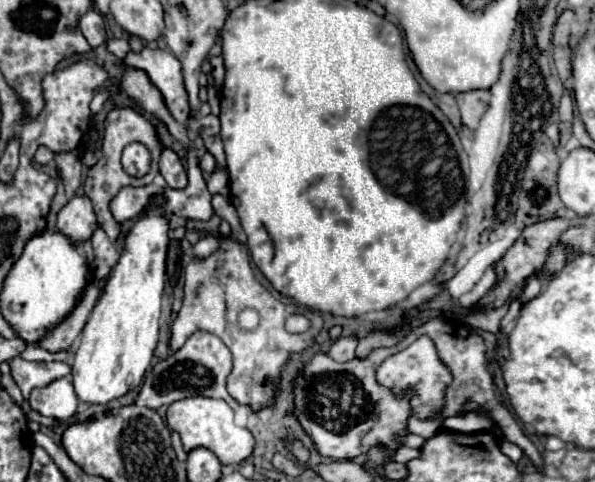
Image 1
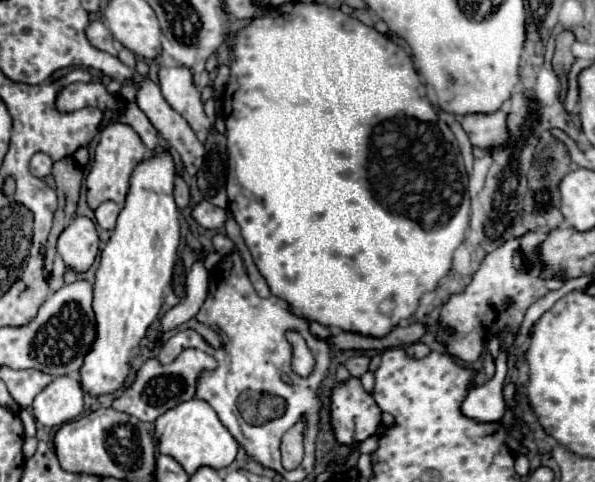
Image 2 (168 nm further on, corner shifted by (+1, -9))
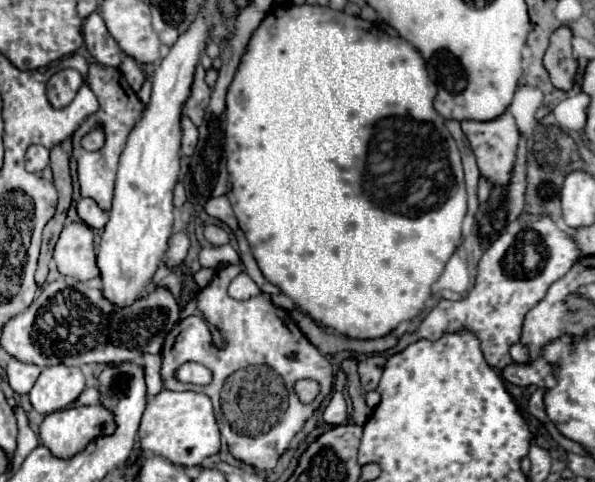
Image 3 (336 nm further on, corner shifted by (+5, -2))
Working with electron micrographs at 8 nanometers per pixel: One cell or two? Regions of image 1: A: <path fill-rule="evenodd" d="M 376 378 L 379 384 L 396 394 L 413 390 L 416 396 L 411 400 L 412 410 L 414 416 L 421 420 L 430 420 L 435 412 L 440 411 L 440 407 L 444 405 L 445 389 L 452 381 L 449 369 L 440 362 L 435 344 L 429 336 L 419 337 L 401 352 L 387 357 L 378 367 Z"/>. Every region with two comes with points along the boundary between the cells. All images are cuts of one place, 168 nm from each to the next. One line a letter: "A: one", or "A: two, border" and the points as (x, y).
A: one

